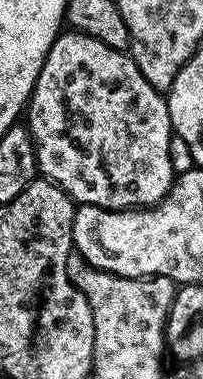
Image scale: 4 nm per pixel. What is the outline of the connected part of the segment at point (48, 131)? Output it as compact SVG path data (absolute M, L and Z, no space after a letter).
M72 31L62 32L55 39L55 43L51 47L51 51L47 55L43 67L39 71L39 79L35 83L33 94L29 97L29 103L27 106L27 118L28 117L29 121L27 120L27 128L29 131L29 137L33 140L33 150L37 156L38 174L40 174L40 176L46 181L55 182L68 197L73 198L77 205L94 205L95 207L103 207L104 209L140 209L150 205L158 205L160 201L169 194L169 189L173 186L175 180L175 168L173 169L173 141L175 145L175 134L173 132L173 124L169 118L169 102L163 96L162 90L151 87L151 83L147 83L147 79L143 79L143 71L139 71L139 67L135 62L133 62L132 56L130 56L128 52L107 47L107 43L99 43L99 39L91 39L91 35L87 35L86 33L74 33Z

